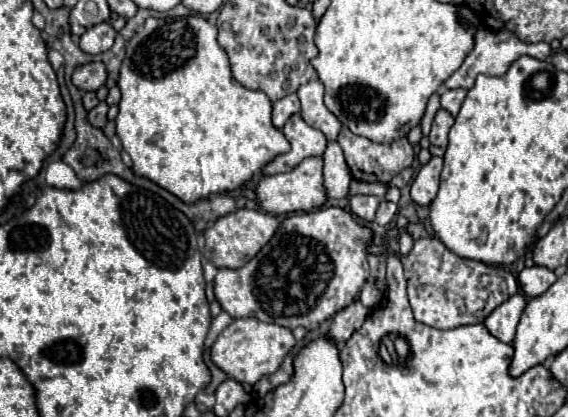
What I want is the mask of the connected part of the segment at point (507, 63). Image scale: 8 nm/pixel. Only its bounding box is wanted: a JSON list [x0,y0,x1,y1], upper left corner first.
[445,25,551,89]

